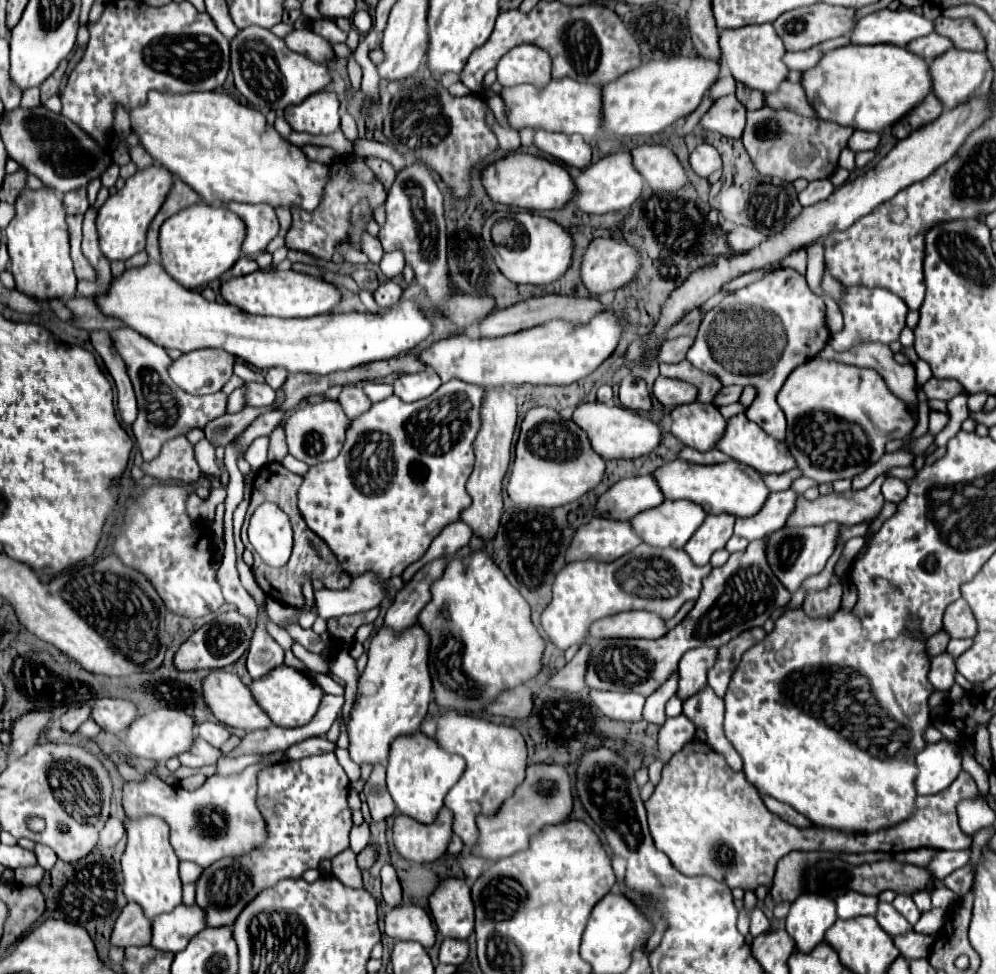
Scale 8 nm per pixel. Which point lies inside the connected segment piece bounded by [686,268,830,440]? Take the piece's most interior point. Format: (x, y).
(755, 337)

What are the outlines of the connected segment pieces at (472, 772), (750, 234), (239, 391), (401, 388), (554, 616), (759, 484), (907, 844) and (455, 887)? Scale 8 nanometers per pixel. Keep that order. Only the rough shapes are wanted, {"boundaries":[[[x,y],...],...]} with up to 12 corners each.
{"boundaries":[[[448,710],[436,742],[466,760],[446,794],[454,834],[478,840],[526,774],[512,726]],[[734,226],[726,232],[728,246],[736,252],[750,250],[766,234]],[[240,386],[230,394],[228,414],[246,406],[246,388]],[[432,370],[402,374],[394,394],[416,402],[434,394],[440,376]],[[640,544],[566,564],[542,614],[548,638],[584,644],[592,622],[670,620],[710,564]],[[672,460],[654,472],[670,500],[752,516],[770,490],[740,462]],[[692,738],[646,802],[686,876],[770,886],[792,850],[964,850],[968,772],[874,834],[772,814],[744,772]],[[444,878],[428,898],[436,928],[466,940],[474,904],[464,880]]]}

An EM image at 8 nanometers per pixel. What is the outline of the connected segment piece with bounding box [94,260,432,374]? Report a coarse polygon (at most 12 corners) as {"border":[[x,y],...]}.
{"border":[[152,260],[94,296],[166,350],[330,374],[432,332],[412,300],[290,320],[204,300]]}

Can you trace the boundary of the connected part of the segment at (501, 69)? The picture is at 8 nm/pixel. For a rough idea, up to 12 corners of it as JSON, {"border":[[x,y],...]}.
{"border":[[536,46],[512,48],[498,62],[502,86],[550,80],[550,56]]}

